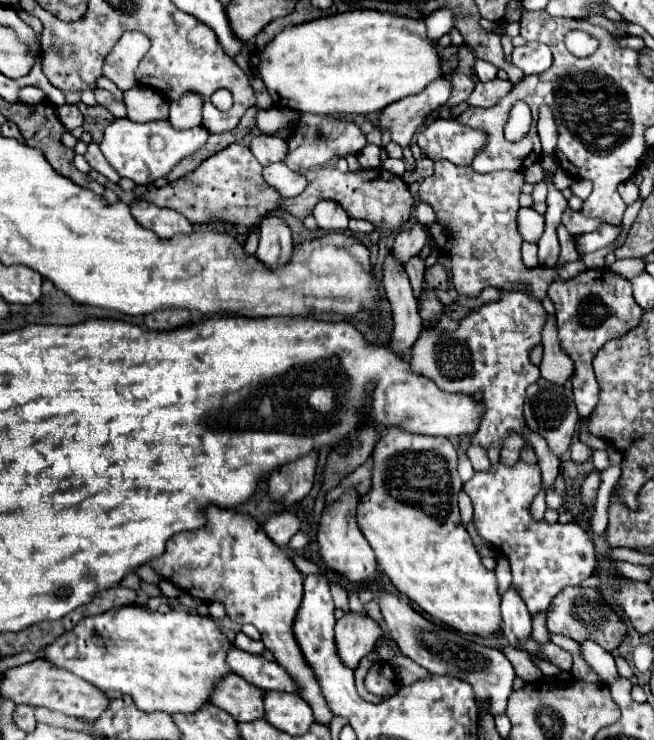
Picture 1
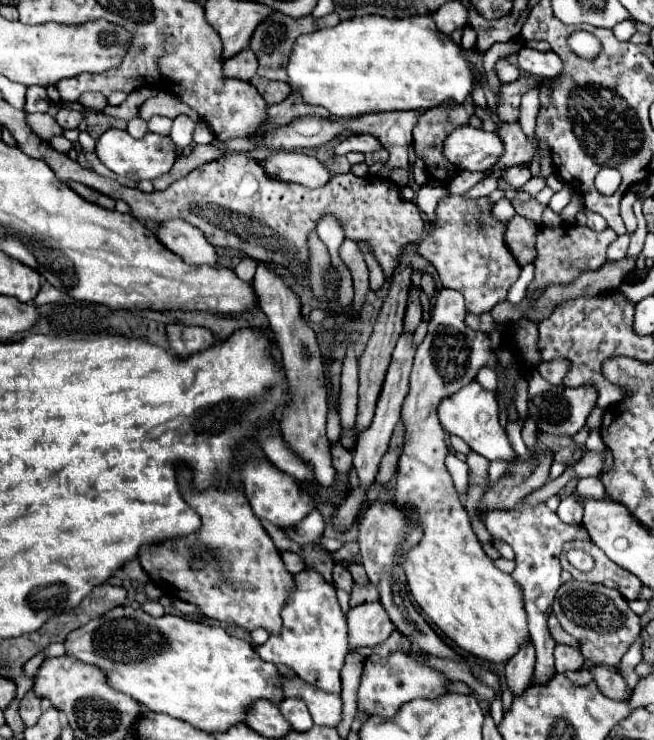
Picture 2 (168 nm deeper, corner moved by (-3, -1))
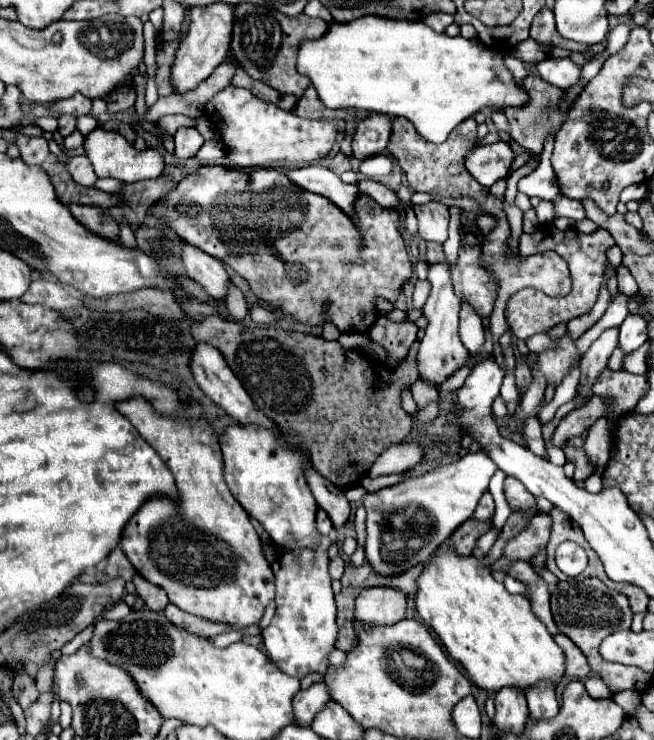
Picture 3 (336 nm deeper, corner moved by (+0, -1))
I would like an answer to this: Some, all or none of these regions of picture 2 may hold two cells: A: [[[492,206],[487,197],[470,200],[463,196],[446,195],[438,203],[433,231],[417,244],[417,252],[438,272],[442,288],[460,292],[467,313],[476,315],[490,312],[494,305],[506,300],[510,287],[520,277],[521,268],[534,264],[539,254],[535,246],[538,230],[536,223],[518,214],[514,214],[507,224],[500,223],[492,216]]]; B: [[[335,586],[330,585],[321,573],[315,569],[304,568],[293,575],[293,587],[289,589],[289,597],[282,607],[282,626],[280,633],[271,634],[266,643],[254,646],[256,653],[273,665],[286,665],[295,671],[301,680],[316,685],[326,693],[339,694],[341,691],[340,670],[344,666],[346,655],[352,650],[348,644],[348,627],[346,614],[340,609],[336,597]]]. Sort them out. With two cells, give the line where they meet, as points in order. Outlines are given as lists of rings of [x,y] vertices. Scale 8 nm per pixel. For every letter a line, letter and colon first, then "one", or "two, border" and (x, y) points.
A: two, border (507, 224), (502, 236), (503, 243), (521, 267)
B: one

